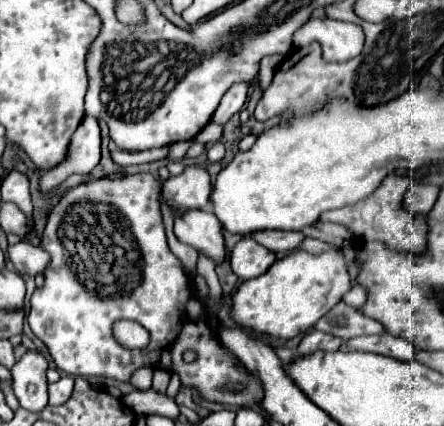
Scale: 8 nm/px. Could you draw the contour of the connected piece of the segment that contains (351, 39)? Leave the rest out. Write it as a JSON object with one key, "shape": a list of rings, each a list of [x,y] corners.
{"shape":[[[311,18],[296,34],[294,46],[320,42],[322,58],[327,62],[344,62],[362,52],[365,35],[358,25],[330,18]]]}

